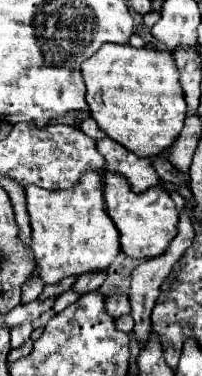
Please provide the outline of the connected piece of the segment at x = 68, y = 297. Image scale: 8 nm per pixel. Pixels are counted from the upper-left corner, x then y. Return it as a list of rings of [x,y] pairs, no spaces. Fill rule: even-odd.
[[[68,290],[68,292],[64,292],[64,294],[60,294],[58,298],[56,298],[56,302],[54,302],[54,312],[62,312],[64,308],[68,308],[72,302],[76,302],[80,298],[80,294],[76,294],[74,290]]]

